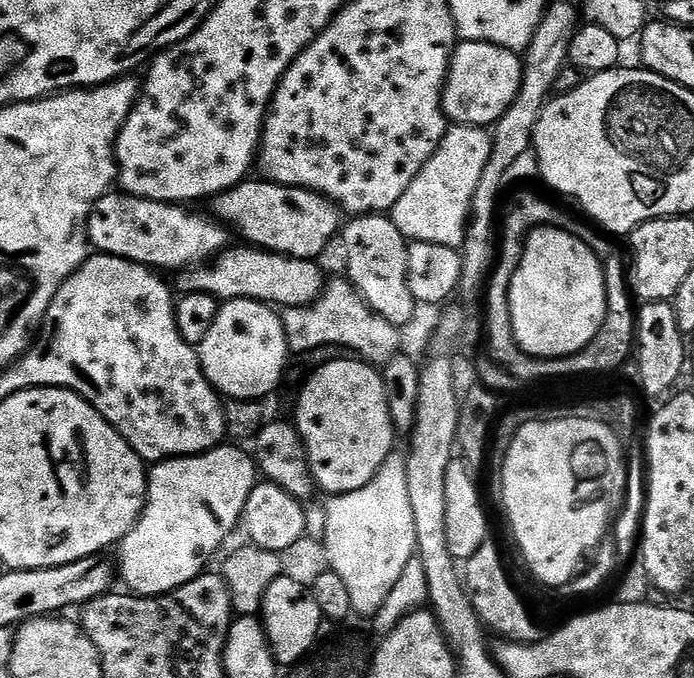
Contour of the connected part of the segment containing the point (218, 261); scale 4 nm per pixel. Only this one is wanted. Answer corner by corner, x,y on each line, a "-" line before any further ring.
229,246
211,262
201,263
181,271
175,287
181,293
197,292
210,294
221,302
230,300
257,300
271,304
277,309
305,308
316,303
324,291
326,275
316,260
303,260
293,256
283,256
277,252
267,252
265,248
255,246

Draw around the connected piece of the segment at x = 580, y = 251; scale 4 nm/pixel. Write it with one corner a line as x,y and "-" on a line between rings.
545,226
529,231
524,243
524,253
512,273
509,290
509,310
514,338
523,352
554,360
572,356
582,350
598,334
606,318
606,268
602,261
574,234
564,228

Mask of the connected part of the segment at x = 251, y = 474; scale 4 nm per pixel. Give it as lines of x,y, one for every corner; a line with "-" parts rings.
217,446
209,450
209,452
203,452
197,456
177,456
175,458
169,458
153,463
150,471
148,472
148,496
144,499
144,509
140,515
140,521
137,522
134,527
131,528
124,535
123,540
118,545
118,576
124,584
129,593
138,596
164,596
168,592
178,590
182,586
186,586
190,583
195,576
201,575
209,567
208,559
223,546
228,540
228,535
231,534
235,528
243,521
244,507
246,506
246,498
250,498
253,488
258,483
258,469
256,467
255,459
251,455
248,456
243,452
243,447
232,446
236,448
224,448
225,446

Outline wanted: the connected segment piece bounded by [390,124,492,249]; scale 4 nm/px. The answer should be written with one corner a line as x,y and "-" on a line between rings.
469,124
449,127
438,150
422,166
422,170
406,186
406,194
398,198
392,207
390,219
409,242
434,242
438,246
459,249
464,242
464,231
468,225
468,213
472,211
474,190
486,162
490,158
492,137
489,129
475,128

